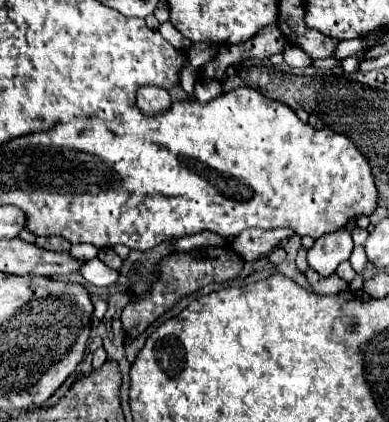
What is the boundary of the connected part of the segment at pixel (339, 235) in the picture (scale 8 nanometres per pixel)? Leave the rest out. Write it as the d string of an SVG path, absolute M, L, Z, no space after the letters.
M337 230L331 234L323 234L315 240L313 248L309 250L309 266L317 270L321 276L329 276L335 268L349 260L353 250L353 240L349 230Z

